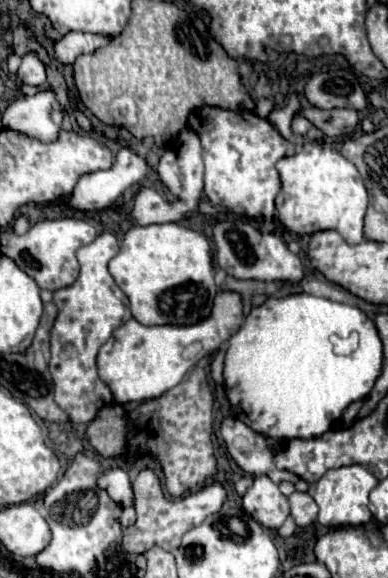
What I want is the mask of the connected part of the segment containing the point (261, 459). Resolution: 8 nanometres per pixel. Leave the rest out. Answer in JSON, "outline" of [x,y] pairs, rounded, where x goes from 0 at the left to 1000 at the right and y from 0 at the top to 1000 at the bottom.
{"outline":[[[580,723],[570,734],[570,754],[585,768],[585,779],[595,785],[595,792],[642,820],[652,824],[693,824],[709,837],[745,830],[745,834],[765,834],[771,824],[740,813],[719,813],[704,803],[704,789],[683,768],[683,758],[657,747],[652,740],[642,740],[637,734],[626,734],[611,723]]]}

